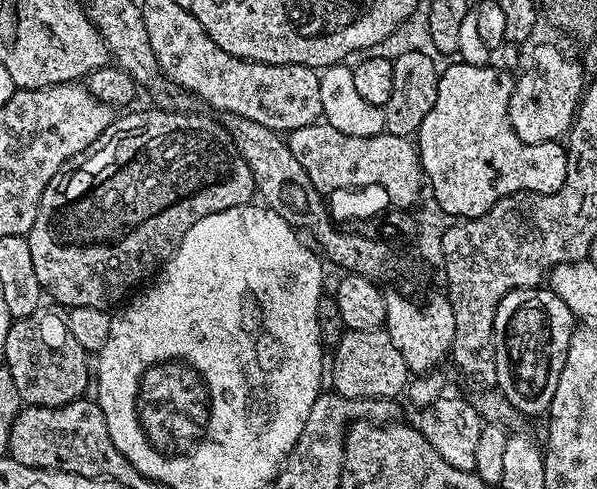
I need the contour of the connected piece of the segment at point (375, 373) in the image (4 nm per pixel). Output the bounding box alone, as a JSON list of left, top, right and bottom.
[329,329,409,400]

